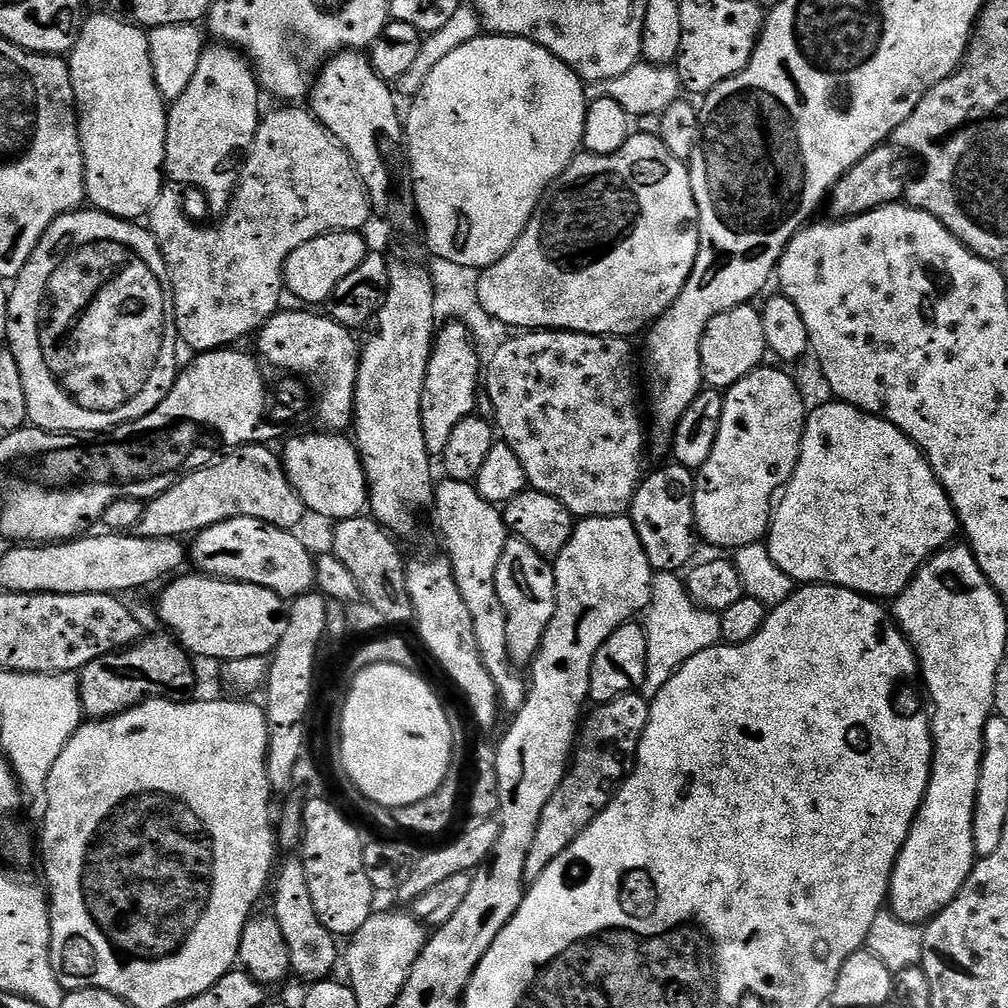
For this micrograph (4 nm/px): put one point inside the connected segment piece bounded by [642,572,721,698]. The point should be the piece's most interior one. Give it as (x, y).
(676, 628)

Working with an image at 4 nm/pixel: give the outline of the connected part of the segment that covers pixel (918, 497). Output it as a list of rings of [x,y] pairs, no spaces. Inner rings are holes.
[[[831,402],[824,404],[807,413],[804,422],[804,437],[800,443],[800,457],[792,476],[788,479],[778,503],[775,505],[772,518],[768,526],[766,547],[770,558],[794,582],[807,586],[810,584],[833,584],[846,590],[860,592],[863,596],[873,598],[895,598],[908,587],[908,583],[915,576],[925,562],[936,555],[942,549],[949,547],[957,539],[958,521],[956,512],[952,509],[950,498],[946,490],[941,486],[940,480],[934,474],[934,470],[928,464],[927,458],[920,453],[920,448],[913,440],[906,438],[898,426],[886,422],[882,418],[872,416],[860,408],[855,408],[843,402]]]

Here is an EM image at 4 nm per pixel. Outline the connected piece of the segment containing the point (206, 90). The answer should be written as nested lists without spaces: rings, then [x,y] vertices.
[[[219,42],[213,45],[213,48],[212,45],[205,47],[198,62],[198,70],[194,78],[190,78],[190,86],[186,86],[184,93],[171,101],[168,109],[164,171],[173,185],[189,184],[192,188],[201,188],[208,195],[209,206],[216,214],[223,214],[228,211],[232,197],[236,195],[236,185],[240,182],[240,168],[228,167],[235,162],[236,156],[238,160],[252,147],[256,131],[260,128],[262,89],[252,61],[243,52]]]

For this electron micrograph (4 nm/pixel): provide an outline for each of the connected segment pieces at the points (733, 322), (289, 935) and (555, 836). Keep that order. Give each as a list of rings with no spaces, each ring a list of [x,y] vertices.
[[[751,303],[740,304],[737,308],[731,308],[718,314],[718,318],[710,321],[702,334],[700,353],[702,354],[702,374],[705,385],[712,390],[727,390],[734,387],[739,380],[746,378],[765,363],[764,356],[766,357],[767,352],[768,343],[766,342],[766,334],[762,331],[759,308],[753,308]]]
[[[296,858],[282,864],[274,872],[274,883],[270,888],[270,912],[275,916],[278,926],[282,926],[282,934],[290,950],[292,972],[308,980],[307,982],[327,980],[335,973],[332,971],[336,968],[336,962],[338,966],[337,937],[333,936],[330,930],[326,930],[326,926],[322,926],[318,914],[314,911],[314,901],[310,898],[310,882],[306,882],[306,866],[303,859]]]
[[[643,695],[619,696],[610,702],[593,707],[578,729],[578,739],[573,751],[568,772],[562,778],[558,790],[550,794],[550,802],[538,818],[538,830],[534,834],[534,844],[526,854],[525,881],[536,880],[562,850],[566,850],[598,818],[630,771],[642,734],[648,725],[650,704]]]

